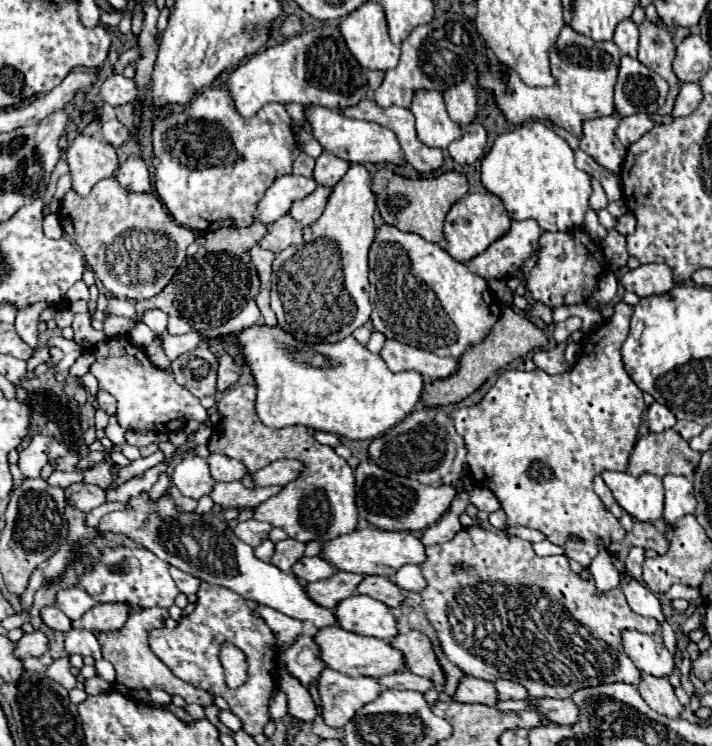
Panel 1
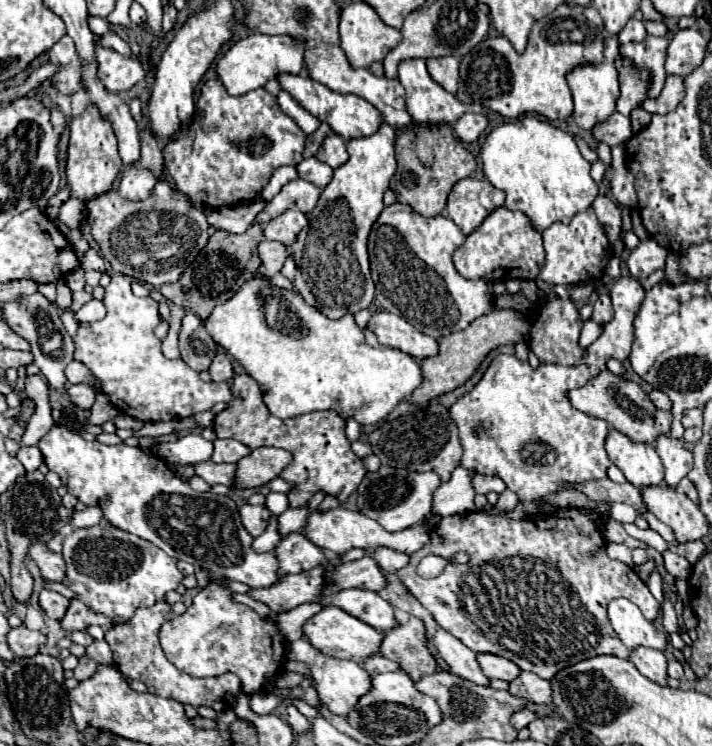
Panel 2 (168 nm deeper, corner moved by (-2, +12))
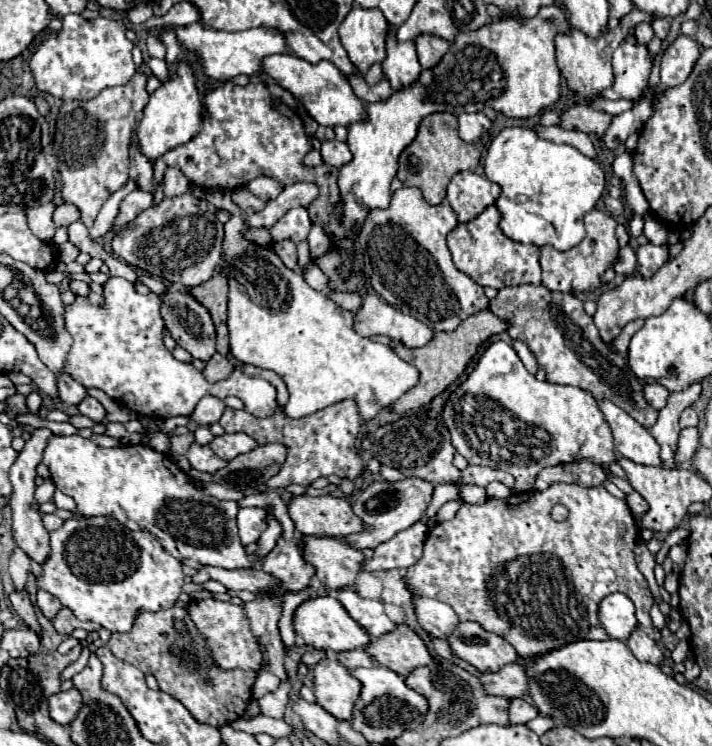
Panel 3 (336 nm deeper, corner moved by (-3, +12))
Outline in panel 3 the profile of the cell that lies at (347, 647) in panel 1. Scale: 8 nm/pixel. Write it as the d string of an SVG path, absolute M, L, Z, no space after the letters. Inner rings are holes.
M319 596L303 602L295 612L295 632L307 646L325 652L363 650L371 642L371 636L347 614L347 610L333 596Z

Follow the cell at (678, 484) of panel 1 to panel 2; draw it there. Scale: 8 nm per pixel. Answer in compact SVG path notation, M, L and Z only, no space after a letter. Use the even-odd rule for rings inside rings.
M670 434L658 436L656 450L664 464L664 480L668 486L678 486L678 482L692 468L692 452L686 450L686 442L672 438Z

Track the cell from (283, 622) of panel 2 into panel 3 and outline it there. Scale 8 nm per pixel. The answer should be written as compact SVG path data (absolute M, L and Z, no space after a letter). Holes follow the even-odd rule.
M303 536L303 554L307 562L311 562L317 570L317 578L323 584L325 592L339 590L345 586L353 586L359 572L363 572L365 556L361 550L351 548L343 540L335 538L315 538Z

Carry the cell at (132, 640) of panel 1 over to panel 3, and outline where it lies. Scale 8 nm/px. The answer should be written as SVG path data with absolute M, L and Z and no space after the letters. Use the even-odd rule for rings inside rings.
M171 606L159 612L139 612L131 632L113 632L107 648L119 660L133 664L145 674L153 674L165 694L177 698L195 716L195 720L215 728L241 718L251 700L255 672L215 668L185 608Z

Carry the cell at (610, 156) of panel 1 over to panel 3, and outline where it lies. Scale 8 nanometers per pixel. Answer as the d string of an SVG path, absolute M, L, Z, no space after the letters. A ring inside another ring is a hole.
M633 10L629 16L621 18L619 26L613 30L605 30L603 36L591 38L581 30L573 30L571 36L557 36L555 40L555 50L557 50L557 64L561 70L561 76L567 82L567 88L583 102L595 102L601 98L601 94L613 86L613 72L611 72L611 54L613 50L623 42L623 38L627 36L627 30L631 26L635 26L637 22L651 22L651 16L641 12L641 10Z

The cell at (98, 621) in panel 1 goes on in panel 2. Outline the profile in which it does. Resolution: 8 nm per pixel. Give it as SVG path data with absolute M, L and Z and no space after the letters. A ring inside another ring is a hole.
M70 600L70 606L64 614L64 618L60 620L60 626L66 632L74 632L74 630L86 630L88 626L100 626L102 630L108 630L114 626L114 622L110 618L106 618L104 614L96 614L92 610L88 610L80 600Z

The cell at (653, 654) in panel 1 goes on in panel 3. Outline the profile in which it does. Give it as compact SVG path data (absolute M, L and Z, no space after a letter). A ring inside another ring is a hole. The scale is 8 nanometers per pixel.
M611 594L599 606L599 620L607 634L615 640L627 640L631 632L639 626L635 618L635 606L625 594Z

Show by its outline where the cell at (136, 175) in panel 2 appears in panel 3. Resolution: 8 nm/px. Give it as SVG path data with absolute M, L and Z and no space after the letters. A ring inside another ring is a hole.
M135 190L131 194L125 196L125 200L121 202L119 214L115 218L115 228L121 228L123 224L131 222L139 212L147 210L153 204L153 194L151 192L143 192L143 190Z

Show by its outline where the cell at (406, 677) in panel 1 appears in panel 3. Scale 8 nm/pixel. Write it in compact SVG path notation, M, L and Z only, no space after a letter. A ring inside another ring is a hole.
M365 650L341 652L341 654L337 654L335 658L337 658L343 666L347 666L349 670L359 668L359 666L363 666L363 668L373 668L373 666L375 666L375 658L373 658L369 652L365 652Z

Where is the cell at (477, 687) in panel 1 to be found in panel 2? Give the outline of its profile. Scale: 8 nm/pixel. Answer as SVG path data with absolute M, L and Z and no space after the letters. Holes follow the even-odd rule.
M438 626L436 634L434 634L434 646L438 648L440 656L448 662L448 666L452 668L454 674L458 674L474 684L488 686L488 678L478 668L476 654L470 648L466 648L456 636L450 636L450 632L446 632L446 628Z

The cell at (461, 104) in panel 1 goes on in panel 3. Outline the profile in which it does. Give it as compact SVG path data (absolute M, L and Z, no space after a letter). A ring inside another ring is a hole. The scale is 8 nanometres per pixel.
M419 36L419 40L415 40L415 44L417 44L419 62L425 70L437 66L449 50L449 42L439 40L437 36Z

